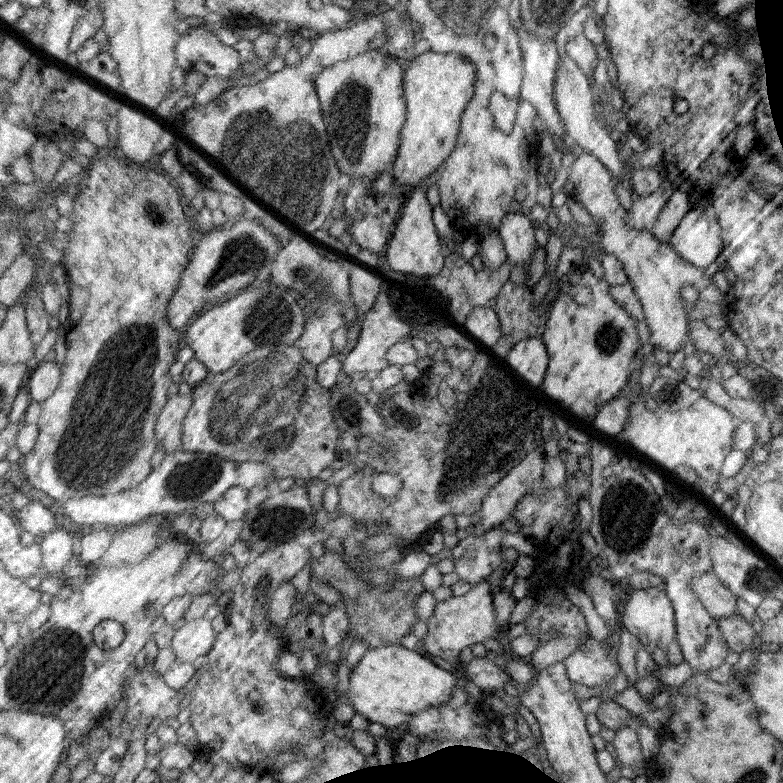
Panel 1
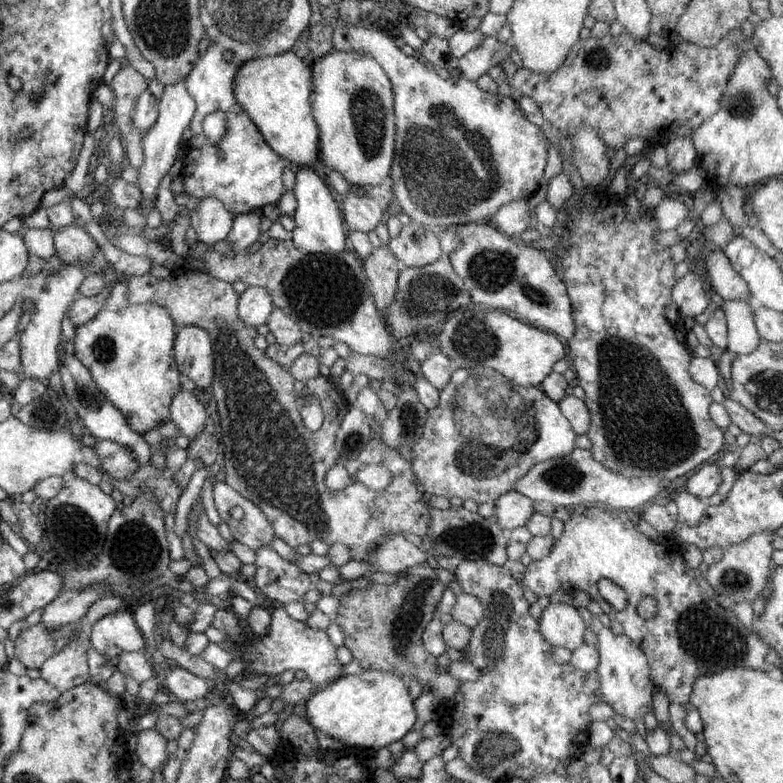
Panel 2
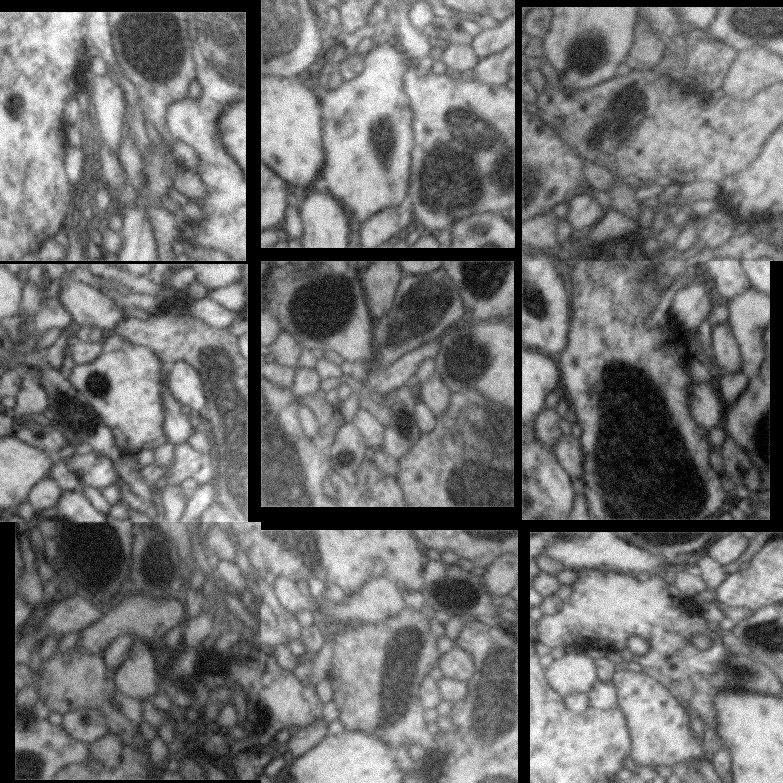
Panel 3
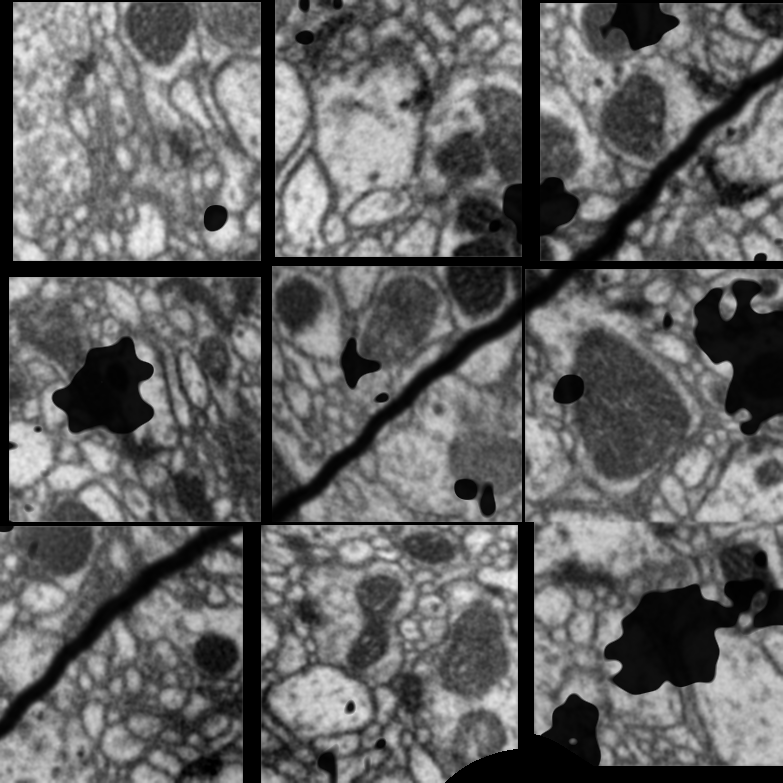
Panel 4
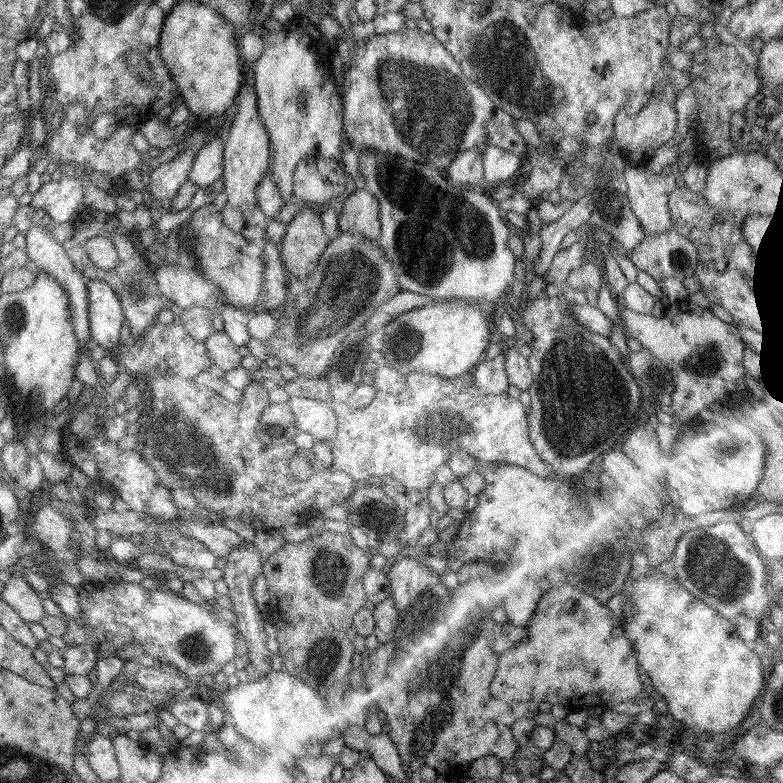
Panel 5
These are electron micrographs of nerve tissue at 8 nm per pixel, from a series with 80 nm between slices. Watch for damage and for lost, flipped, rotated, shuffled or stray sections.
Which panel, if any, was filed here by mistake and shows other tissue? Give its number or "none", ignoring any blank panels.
none

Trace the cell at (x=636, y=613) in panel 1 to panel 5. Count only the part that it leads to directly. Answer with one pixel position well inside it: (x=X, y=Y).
(x=25, y=601)

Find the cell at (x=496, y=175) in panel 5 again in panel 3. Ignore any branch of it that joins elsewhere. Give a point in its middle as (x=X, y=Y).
(x=584, y=213)

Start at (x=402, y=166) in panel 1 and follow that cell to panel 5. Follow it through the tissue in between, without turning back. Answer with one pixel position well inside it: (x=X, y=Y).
(x=202, y=49)

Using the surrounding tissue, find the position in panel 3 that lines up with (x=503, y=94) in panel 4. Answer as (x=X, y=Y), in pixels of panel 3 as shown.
(x=472, y=114)

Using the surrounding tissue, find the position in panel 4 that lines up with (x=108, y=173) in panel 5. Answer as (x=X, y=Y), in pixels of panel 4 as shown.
(x=175, y=223)

